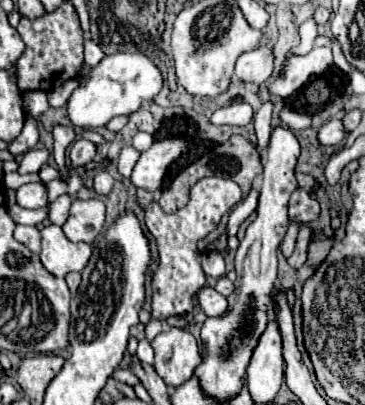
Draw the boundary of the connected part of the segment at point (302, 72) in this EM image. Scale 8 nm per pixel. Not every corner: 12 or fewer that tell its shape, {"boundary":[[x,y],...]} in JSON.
{"boundary":[[330,48],[284,60],[284,74],[268,84],[288,98],[332,66]]}

